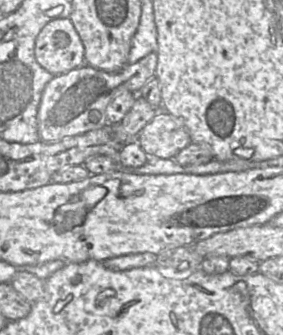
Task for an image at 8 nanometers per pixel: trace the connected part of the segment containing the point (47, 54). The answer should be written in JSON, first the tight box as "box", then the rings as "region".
{"box":[35,18,85,76],"region":[[[70,18],[47,23],[35,42],[37,63],[54,76],[81,67],[85,48]]]}

